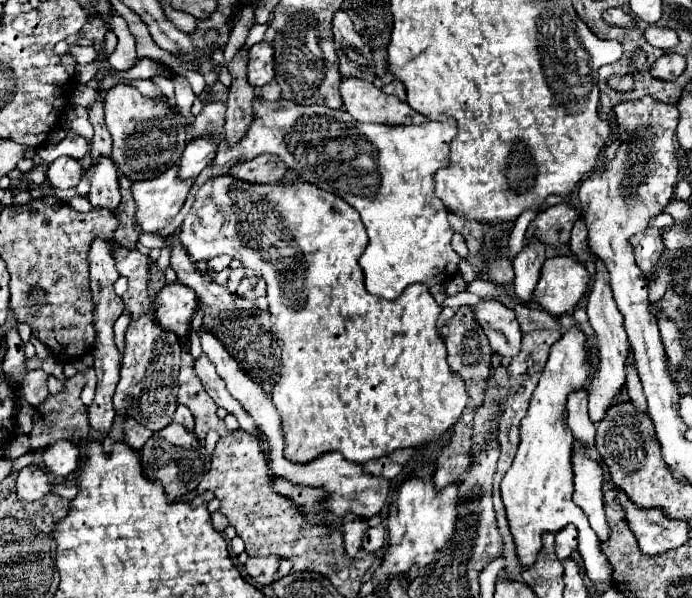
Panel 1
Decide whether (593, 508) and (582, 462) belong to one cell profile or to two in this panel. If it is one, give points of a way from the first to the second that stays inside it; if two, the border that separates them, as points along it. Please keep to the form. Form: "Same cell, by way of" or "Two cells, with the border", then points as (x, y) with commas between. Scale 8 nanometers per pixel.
Same cell, by way of (587, 485)

